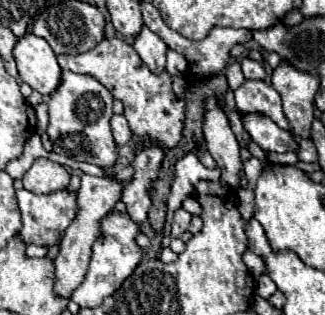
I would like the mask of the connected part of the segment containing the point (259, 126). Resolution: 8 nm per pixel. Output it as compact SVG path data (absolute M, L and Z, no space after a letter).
M250 115L242 117L244 127L248 129L254 143L258 143L266 151L274 153L286 153L286 151L298 151L298 143L294 141L292 133L286 129L280 129L274 121L262 115Z

